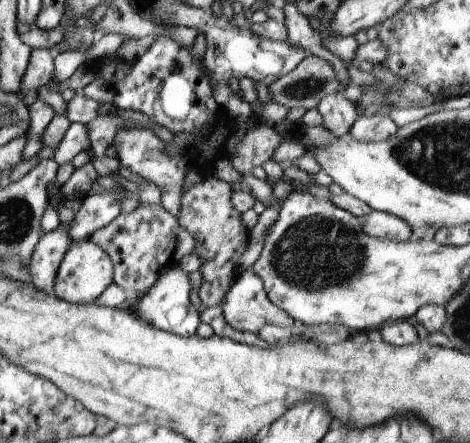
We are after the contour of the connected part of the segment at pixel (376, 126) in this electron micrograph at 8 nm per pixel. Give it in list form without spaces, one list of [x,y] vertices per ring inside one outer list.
[[[363,115],[353,123],[350,135],[358,141],[370,143],[388,139],[397,129],[397,125],[388,115]]]

